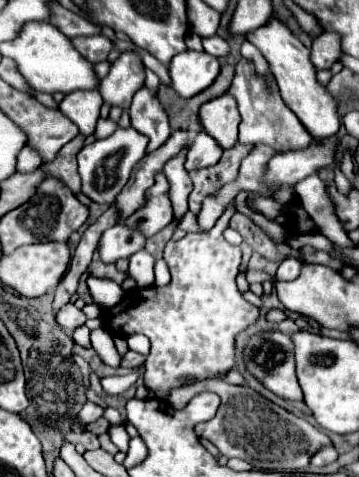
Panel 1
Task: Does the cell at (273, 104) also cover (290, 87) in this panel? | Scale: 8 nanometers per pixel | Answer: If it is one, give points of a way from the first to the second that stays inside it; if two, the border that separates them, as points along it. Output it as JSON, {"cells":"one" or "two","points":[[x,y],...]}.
{"cells":"two","points":[[272,78],[275,79],[278,85],[285,107],[288,107],[296,115],[297,121],[300,121],[305,129]]}

